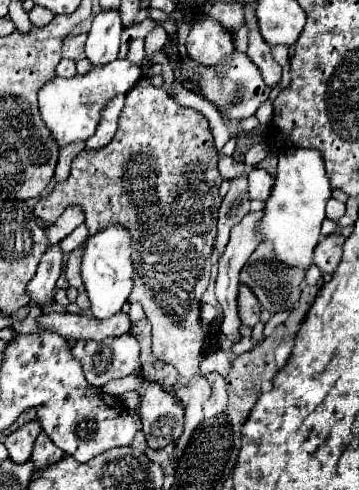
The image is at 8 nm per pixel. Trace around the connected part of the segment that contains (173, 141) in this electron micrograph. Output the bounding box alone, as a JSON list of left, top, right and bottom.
[35,79,221,457]

